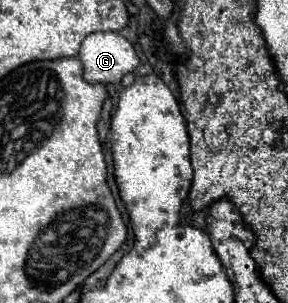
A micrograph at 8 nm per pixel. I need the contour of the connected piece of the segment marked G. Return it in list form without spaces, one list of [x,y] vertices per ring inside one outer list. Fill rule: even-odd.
[[[112,31],[88,35],[82,41],[78,59],[84,65],[84,81],[106,85],[120,83],[120,79],[140,63],[132,43]]]

